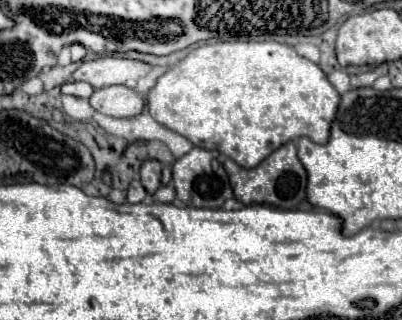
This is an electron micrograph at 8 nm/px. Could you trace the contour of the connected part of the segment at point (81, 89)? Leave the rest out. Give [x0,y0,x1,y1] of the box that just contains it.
[61,81,93,97]

